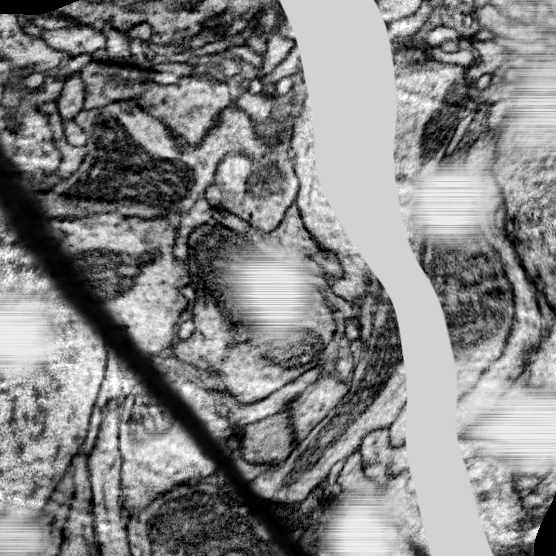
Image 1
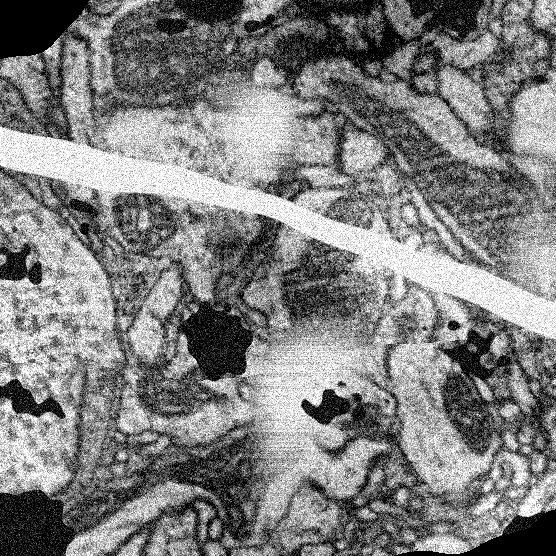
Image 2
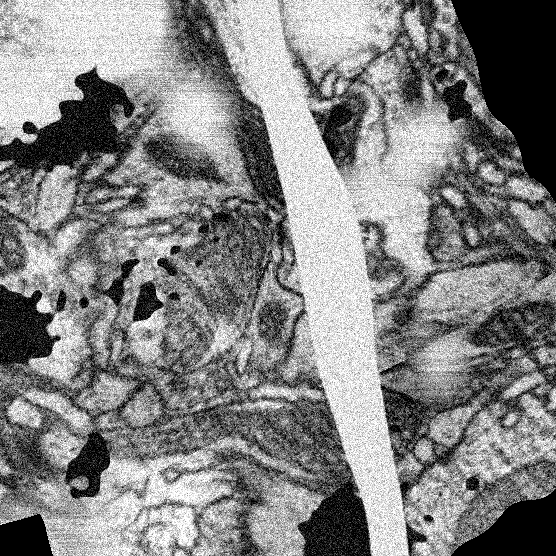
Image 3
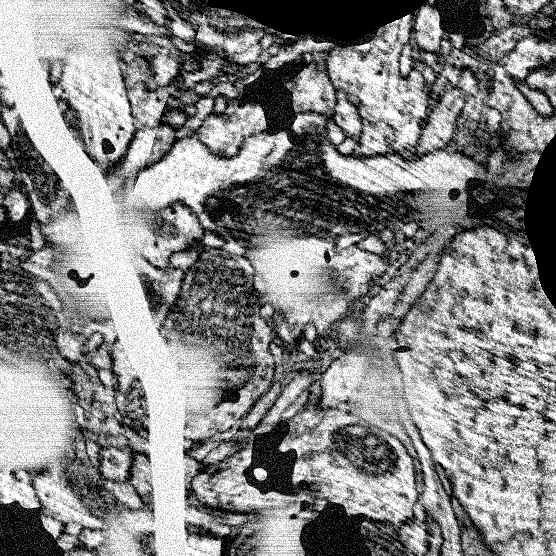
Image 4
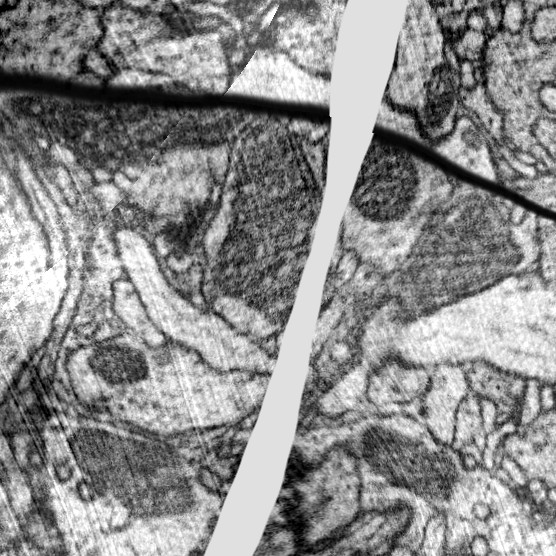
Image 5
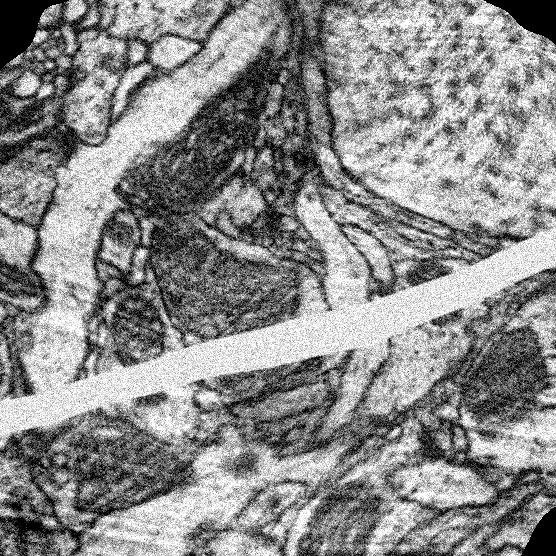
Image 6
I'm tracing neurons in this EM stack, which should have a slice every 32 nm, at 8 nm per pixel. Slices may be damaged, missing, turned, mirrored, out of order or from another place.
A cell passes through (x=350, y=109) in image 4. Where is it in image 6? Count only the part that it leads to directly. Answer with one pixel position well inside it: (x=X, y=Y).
(x=168, y=52)

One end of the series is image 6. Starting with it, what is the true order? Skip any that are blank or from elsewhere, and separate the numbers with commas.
6, 5, 4, 3, 2, 1

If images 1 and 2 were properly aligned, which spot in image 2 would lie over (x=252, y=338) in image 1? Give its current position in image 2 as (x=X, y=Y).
(x=309, y=275)

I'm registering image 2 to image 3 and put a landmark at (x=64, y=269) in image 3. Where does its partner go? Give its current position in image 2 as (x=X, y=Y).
(x=210, y=246)

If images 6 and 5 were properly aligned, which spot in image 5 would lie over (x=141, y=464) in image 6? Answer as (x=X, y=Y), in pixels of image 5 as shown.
(x=444, y=262)

